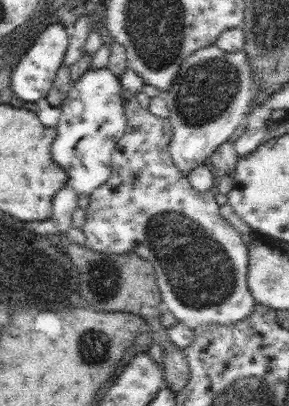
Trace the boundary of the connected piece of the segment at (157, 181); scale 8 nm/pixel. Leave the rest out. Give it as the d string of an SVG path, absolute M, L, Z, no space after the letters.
M123 89L123 106L127 117L124 136L112 153L112 172L108 181L90 195L83 232L87 246L102 253L135 251L147 259L156 275L163 301L163 310L190 329L208 327L213 323L230 325L247 318L256 305L247 283L249 251L241 233L221 215L216 190L196 191L171 158L169 141L171 123L167 117L156 117L140 105L134 93Z

